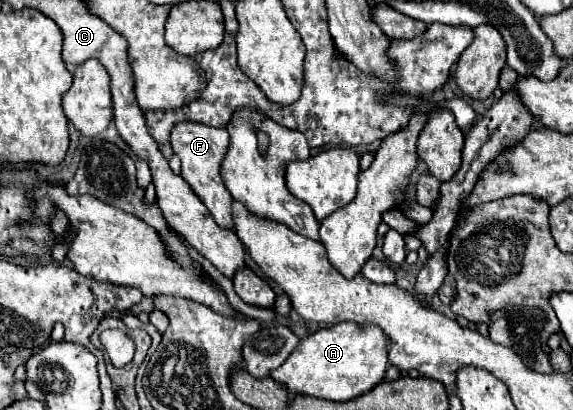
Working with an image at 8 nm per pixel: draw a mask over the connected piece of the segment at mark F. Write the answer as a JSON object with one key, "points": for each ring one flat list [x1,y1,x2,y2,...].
{"points":[[180,122,178,126,174,126,170,134,172,150,182,160,182,178,190,184,194,194,204,202,204,206,210,210,218,226,224,226,224,228,232,228,232,216,230,216,232,194,228,192,228,188,220,178,220,162,226,154,228,142,230,138,224,128,202,126,198,122]]}

